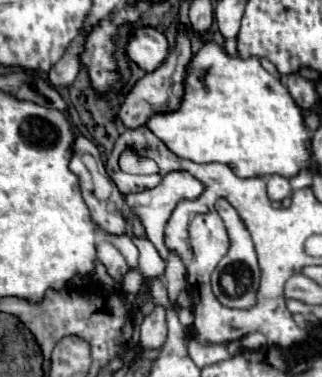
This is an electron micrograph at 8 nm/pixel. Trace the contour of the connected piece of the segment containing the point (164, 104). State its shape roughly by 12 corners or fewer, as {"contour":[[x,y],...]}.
{"contour":[[180,27],[160,69],[144,75],[120,105],[128,129],[180,107],[192,59]]}

